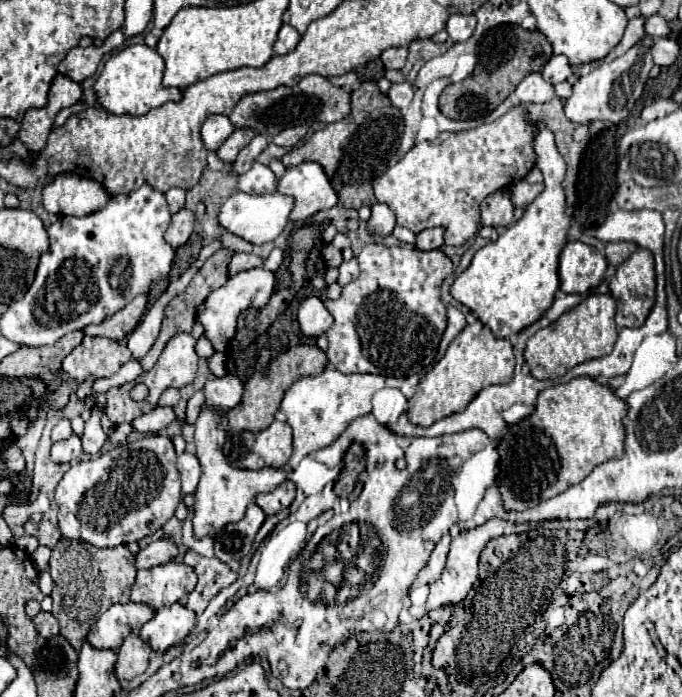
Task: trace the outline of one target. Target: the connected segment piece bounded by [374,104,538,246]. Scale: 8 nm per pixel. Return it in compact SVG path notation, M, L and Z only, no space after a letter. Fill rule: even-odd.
M522 104L512 106L504 116L490 124L480 124L472 130L462 132L442 132L434 142L418 142L398 164L390 166L376 182L374 194L378 202L388 204L398 224L412 230L414 234L440 226L444 232L450 234L450 246L462 246L480 230L480 202L514 182L520 182L534 166L536 152L534 152L534 138L538 136L538 126L530 120L526 108Z

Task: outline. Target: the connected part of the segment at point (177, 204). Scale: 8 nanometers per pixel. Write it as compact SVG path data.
M170 188L164 196L166 196L166 200L168 200L170 214L176 214L176 212L184 206L184 196L186 196L186 192L184 192L182 188Z

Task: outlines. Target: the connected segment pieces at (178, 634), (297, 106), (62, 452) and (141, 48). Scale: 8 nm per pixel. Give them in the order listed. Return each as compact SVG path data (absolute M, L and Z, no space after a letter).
M180 602L172 604L172 608L162 608L154 614L150 622L146 622L140 630L140 638L150 644L152 650L166 652L176 642L182 642L196 624L196 614L182 606Z
M314 74L314 76L302 78L296 86L278 86L274 90L246 94L232 110L230 120L236 128L252 128L258 134L264 132L274 136L280 130L296 124L304 124L304 126L310 126L314 122L330 124L346 118L348 114L350 114L350 92L334 86L324 76Z
M70 436L66 442L56 442L52 444L52 452L50 458L56 464L64 464L64 462L72 462L82 454L82 442L78 436Z
M134 44L124 48L122 52L114 54L106 66L100 78L96 80L96 94L102 104L112 114L132 114L142 116L150 112L152 108L158 108L166 102L180 100L182 90L180 88L164 88L162 86L162 74L164 74L164 58L146 44Z

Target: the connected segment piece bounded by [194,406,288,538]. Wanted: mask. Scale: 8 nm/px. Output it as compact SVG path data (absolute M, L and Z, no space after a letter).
M204 406L202 414L196 420L196 456L202 464L202 478L196 488L196 504L194 504L194 534L198 538L206 534L216 534L230 522L240 522L246 514L248 504L264 492L272 492L276 486L280 486L288 478L286 468L260 468L260 470L240 470L232 468L224 454L224 434L218 430L218 424L222 420L222 412L214 412L212 408Z

